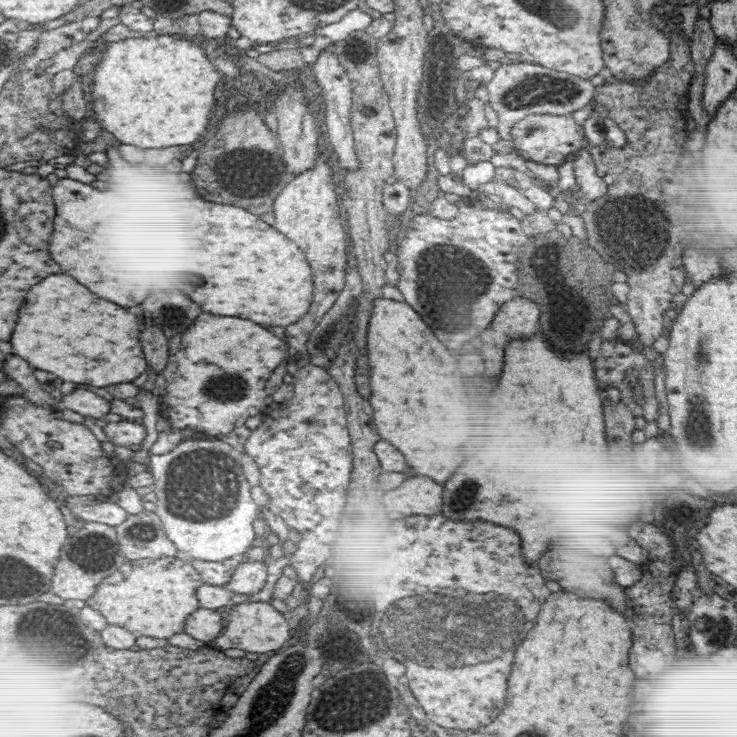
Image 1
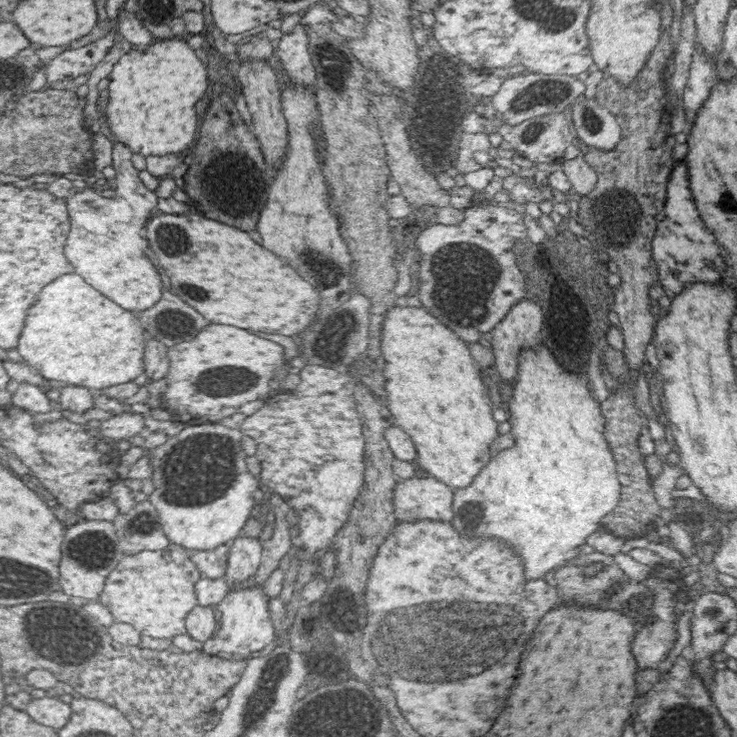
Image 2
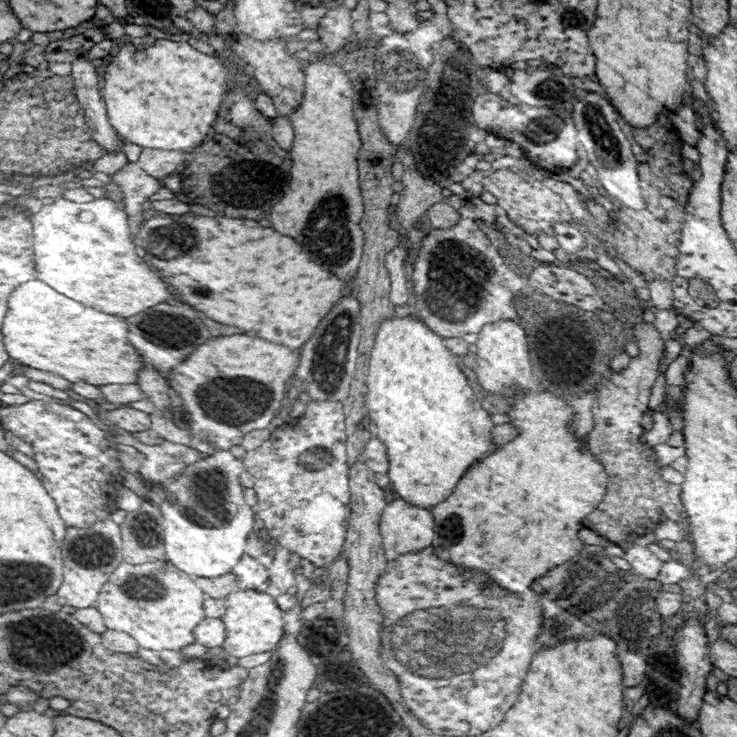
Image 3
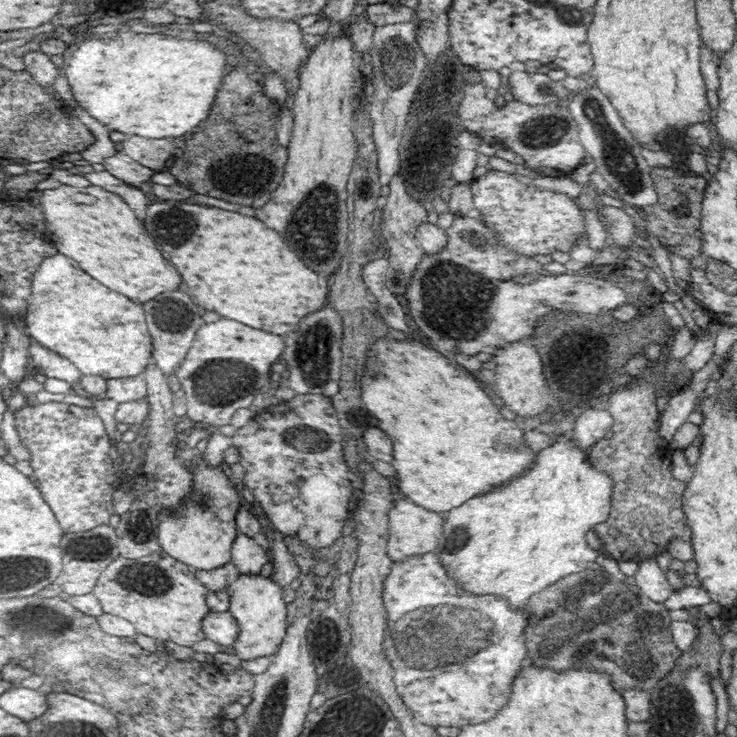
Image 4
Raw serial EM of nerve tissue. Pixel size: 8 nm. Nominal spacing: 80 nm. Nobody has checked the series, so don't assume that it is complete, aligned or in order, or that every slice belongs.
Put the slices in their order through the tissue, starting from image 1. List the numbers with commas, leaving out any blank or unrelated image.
1, 2, 3, 4

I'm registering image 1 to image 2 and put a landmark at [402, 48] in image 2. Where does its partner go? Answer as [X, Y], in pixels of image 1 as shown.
[412, 34]

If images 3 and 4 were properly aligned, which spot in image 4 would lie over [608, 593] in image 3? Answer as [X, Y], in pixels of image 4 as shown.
[615, 611]

